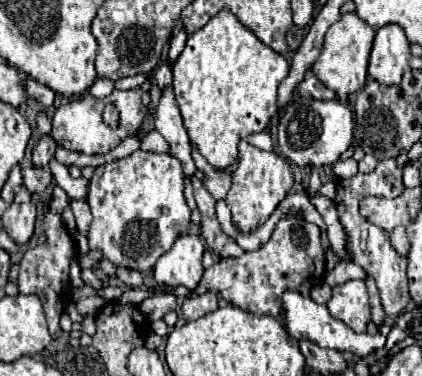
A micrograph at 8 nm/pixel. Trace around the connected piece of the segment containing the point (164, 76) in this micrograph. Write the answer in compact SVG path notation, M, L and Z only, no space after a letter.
M166 61L164 65L158 67L158 71L156 71L156 83L158 83L160 89L164 89L166 85L172 83L172 67L174 67L174 63L170 63L170 61Z

